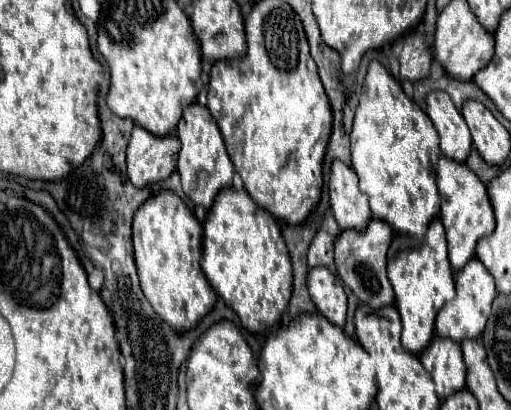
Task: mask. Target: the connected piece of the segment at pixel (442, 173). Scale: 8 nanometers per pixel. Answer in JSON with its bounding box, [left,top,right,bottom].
[437,157,495,271]

